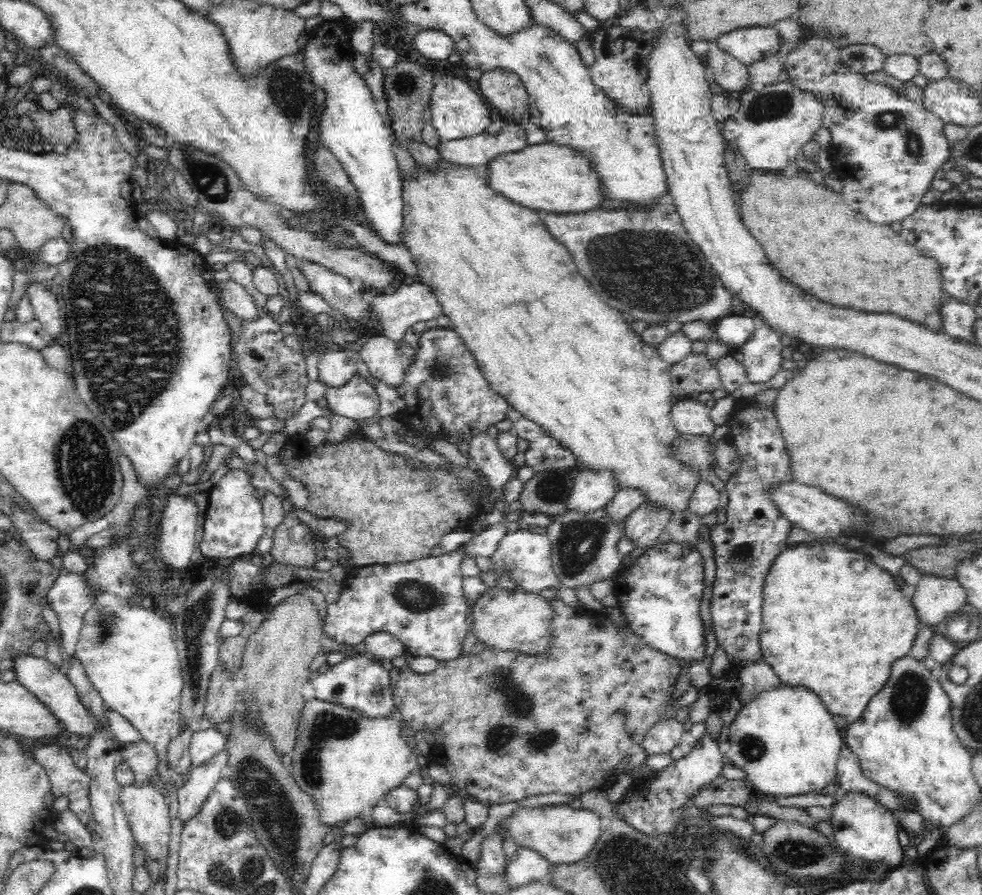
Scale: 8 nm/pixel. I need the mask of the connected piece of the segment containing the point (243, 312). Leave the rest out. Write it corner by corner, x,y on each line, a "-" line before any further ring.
222,281
218,284
224,304
242,323
252,323
261,318
262,312
254,304
254,299
246,289
236,282

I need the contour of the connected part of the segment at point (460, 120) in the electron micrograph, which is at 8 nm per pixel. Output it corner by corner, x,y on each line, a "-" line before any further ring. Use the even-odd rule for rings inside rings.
448,74
433,86
427,116
439,138
446,141
460,140
483,133
492,122
492,114
484,102
484,96
476,84
466,80
463,74
462,76

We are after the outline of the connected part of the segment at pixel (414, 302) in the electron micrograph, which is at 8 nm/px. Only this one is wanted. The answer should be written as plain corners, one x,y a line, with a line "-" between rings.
413,282
411,284
401,284
394,292
394,294
382,295
371,294
372,309
374,309
375,318
380,318
379,332
384,337
390,339
392,342
396,342
398,351
404,358
404,336
408,330
413,329
414,324
418,322
428,322
429,320
437,319
442,316
443,310
439,300
432,294
432,291
421,282

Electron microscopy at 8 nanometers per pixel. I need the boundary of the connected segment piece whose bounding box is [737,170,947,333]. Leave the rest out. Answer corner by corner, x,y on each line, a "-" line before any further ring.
750,170
748,177
748,186
744,188
737,202
741,221
763,248
769,265
784,280
790,280
788,284
808,296
814,296
822,304
872,314
896,314
900,318
918,322
935,333
942,330
940,308
944,306
947,297
943,289
942,269
935,258
920,256
916,248
904,242
890,225
870,221
846,204
841,193
833,191
823,183
816,183
807,175
798,173
789,176
782,172

